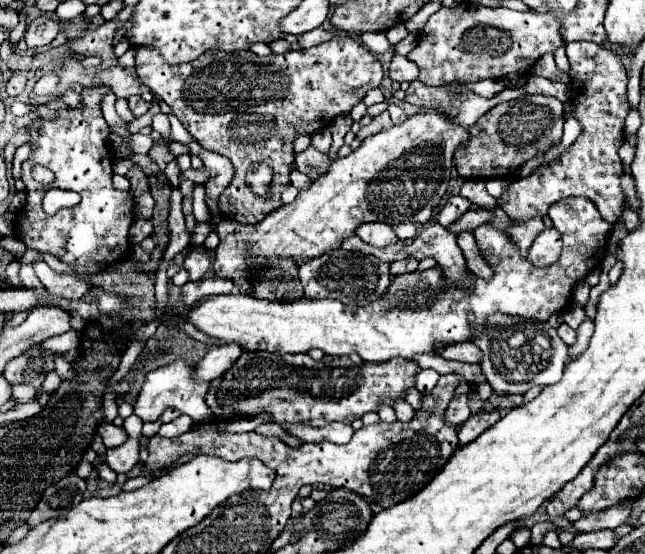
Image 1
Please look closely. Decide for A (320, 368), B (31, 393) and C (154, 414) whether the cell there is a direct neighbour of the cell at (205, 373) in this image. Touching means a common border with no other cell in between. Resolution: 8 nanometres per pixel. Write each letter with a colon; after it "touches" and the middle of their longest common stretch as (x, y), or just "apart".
A: touches (228, 368)
B: apart
C: touches (196, 379)

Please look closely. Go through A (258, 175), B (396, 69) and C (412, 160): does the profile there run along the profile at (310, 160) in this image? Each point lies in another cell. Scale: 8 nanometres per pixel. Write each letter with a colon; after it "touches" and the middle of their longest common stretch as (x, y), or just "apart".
A: apart
B: apart
C: touches (324, 172)

